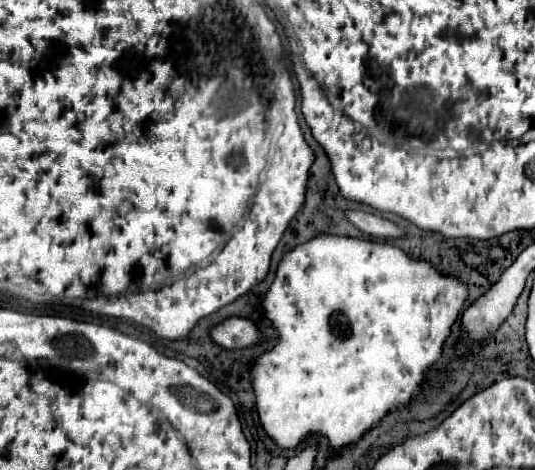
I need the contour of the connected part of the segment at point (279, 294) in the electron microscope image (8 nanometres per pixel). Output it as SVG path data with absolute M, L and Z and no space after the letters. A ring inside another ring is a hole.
M317 236L297 248L293 248L291 252L287 252L277 268L277 276L275 276L275 282L271 284L265 300L263 300L263 310L271 322L271 326L277 330L277 336L279 336L279 342L275 344L273 350L265 352L263 356L259 356L253 366L251 366L251 376L253 376L253 390L255 390L255 396L257 396L257 410L259 410L259 420L265 428L265 432L281 446L281 448L293 448L297 446L303 436L307 434L323 434L331 448L333 450L339 450L347 444L353 444L357 440L361 440L361 436L373 428L379 418L383 418L385 412L389 410L395 410L399 406L403 406L405 402L411 400L411 396L419 390L423 378L425 378L425 372L429 368L433 368L433 364L441 358L441 346L445 342L445 338L449 336L449 330L451 330L451 324L457 320L457 314L461 310L461 304L465 302L467 298L467 288L465 284L461 284L459 280L455 278L445 278L445 276L439 276L439 272L425 260L411 260L403 254L403 250L399 250L397 246L393 244L377 244L377 242L367 242L367 240L357 240L357 238L345 238L345 236ZM339 312L343 314L343 318L347 318L349 322L349 332L345 336L339 336L337 330L331 328L331 316ZM355 344L363 346L363 360L359 364L355 364L353 356L357 354L355 352Z

